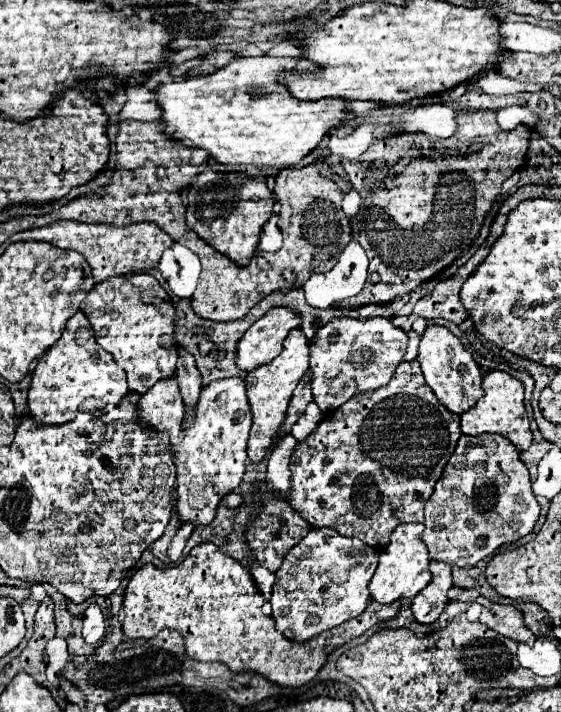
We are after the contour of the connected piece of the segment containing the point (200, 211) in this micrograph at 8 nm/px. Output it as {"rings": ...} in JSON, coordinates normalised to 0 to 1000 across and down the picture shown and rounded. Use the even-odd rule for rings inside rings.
{"rings":[[[463,279],[463,282],[421,282],[414,285],[414,294],[396,294],[396,291],[353,291],[353,288],[335,288],[332,308],[335,308],[335,322],[342,322],[357,336],[364,336],[378,350],[389,355],[403,358],[414,364],[421,372],[439,375],[446,369],[446,361],[453,358],[460,341],[463,341],[463,327],[467,319],[478,313],[478,308],[488,302],[485,296],[488,282],[485,279]]]}

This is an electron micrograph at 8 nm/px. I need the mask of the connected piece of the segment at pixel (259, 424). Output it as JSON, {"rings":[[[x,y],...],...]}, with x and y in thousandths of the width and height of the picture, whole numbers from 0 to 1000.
{"rings":[[[528,462],[528,465],[520,465],[520,471],[513,471],[513,476],[506,479],[503,496],[481,513],[463,513],[463,515],[442,521],[435,529],[446,577],[453,583],[453,597],[449,597],[446,617],[442,617],[442,645],[453,653],[460,653],[467,645],[474,645],[488,628],[485,619],[499,605],[499,594],[506,594],[506,588],[510,588],[510,574],[520,560],[520,552],[553,515],[549,487],[553,487],[549,476],[542,473],[542,468],[535,462]]]}

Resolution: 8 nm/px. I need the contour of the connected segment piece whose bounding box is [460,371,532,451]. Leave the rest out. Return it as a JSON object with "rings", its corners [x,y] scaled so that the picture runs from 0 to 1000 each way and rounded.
{"rings":[[[877,521],[863,529],[863,549],[866,555],[856,560],[856,566],[848,566],[841,577],[831,577],[820,586],[824,608],[827,611],[891,608],[902,617],[909,617],[909,622],[916,622],[923,633],[938,633],[948,622],[948,605],[945,605],[945,594],[934,572],[934,541],[898,521]]]}

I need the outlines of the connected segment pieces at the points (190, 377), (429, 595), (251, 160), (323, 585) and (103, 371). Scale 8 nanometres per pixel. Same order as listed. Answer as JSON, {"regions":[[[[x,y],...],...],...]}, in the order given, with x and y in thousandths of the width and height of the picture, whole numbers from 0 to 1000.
{"regions":[[[[317,485],[317,518],[314,518],[314,535],[321,544],[321,552],[328,558],[332,574],[349,572],[357,549],[360,549],[360,527],[346,510],[346,501],[328,493],[328,487]]],[[[784,788],[766,791],[770,816],[734,844],[734,861],[745,875],[756,875],[756,878],[774,875],[784,867],[788,855],[795,853],[799,827],[806,824],[802,799],[806,799],[806,794],[799,794],[799,791],[784,791]]],[[[424,80],[399,97],[332,111],[321,117],[285,119],[275,131],[289,150],[289,173],[299,187],[314,195],[328,195],[335,206],[367,209],[389,229],[399,232],[528,232],[538,221],[567,206],[578,190],[588,181],[606,178],[620,162],[617,142],[610,139],[570,139],[570,142],[535,142],[528,139],[510,119],[499,114],[503,100],[563,100],[563,88],[549,83],[510,83],[510,80]]],[[[553,743],[506,782],[481,838],[492,883],[517,900],[549,900],[574,886],[638,867],[663,844],[656,819],[674,796],[674,774],[592,743]]],[[[146,437],[121,448],[118,462],[100,485],[93,485],[68,507],[57,527],[57,541],[50,549],[50,577],[53,586],[71,597],[114,597],[132,591],[146,577],[150,563],[175,560],[182,569],[210,569],[225,558],[225,524],[210,515],[193,493],[185,493],[168,471],[164,459]]]]}

